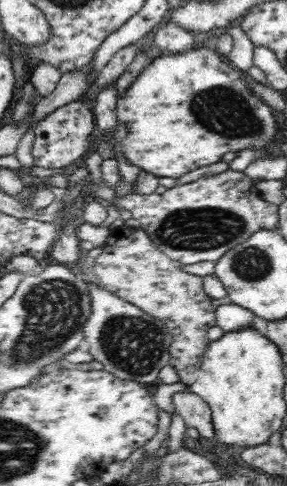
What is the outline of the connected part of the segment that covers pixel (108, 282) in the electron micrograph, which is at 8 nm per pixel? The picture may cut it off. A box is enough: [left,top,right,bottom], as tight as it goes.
[92,225,217,386]

